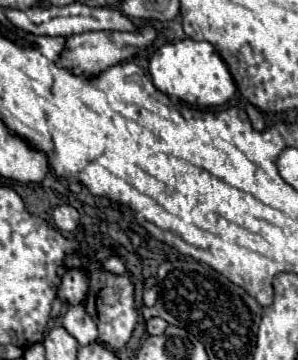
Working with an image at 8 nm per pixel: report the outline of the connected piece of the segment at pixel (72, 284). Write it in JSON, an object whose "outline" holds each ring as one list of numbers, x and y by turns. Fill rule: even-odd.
{"outline":[[69,270,59,286,59,298,67,300,69,304,79,304,87,298,87,290,89,290,87,276,81,270]]}

